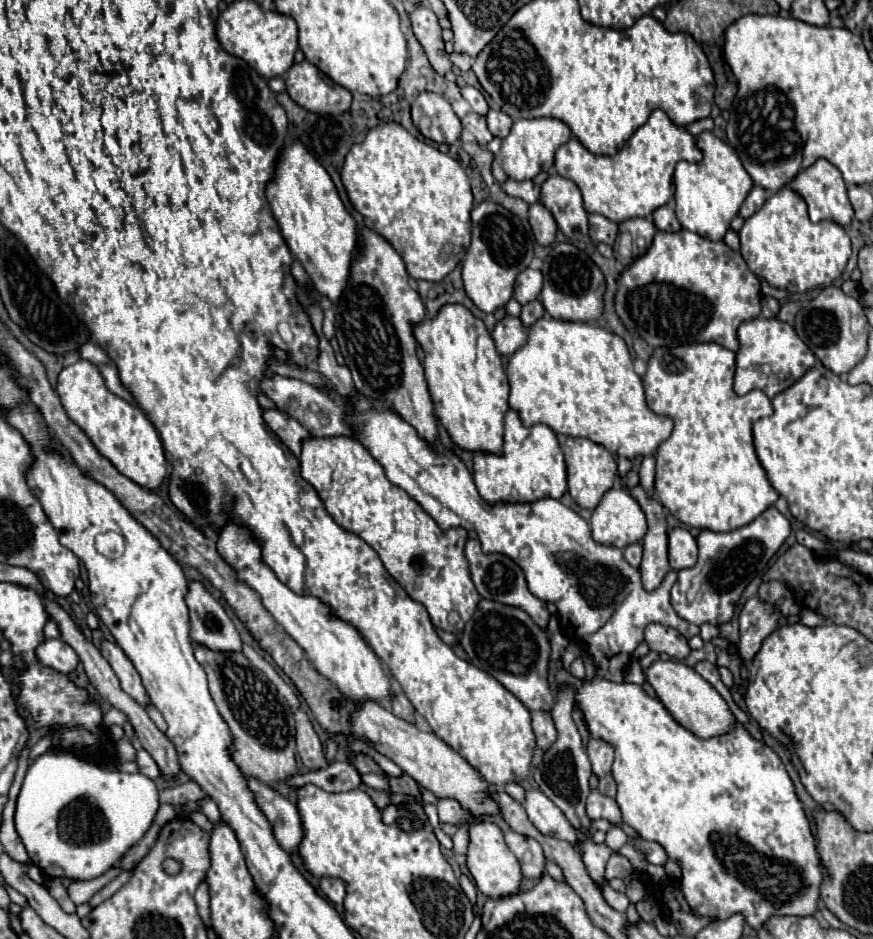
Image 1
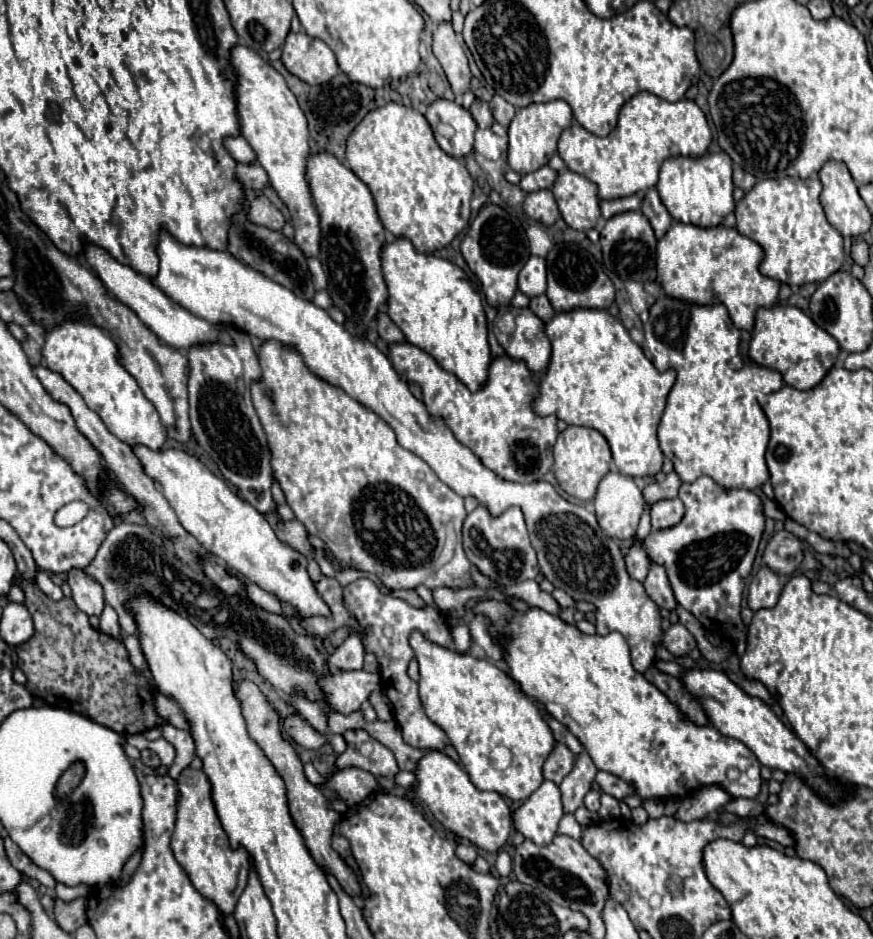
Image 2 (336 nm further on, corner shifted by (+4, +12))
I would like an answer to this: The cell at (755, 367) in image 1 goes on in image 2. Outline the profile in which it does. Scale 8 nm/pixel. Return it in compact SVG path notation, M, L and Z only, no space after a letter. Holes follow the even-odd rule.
M772 305L756 311L756 325L748 357L760 365L782 375L784 383L794 389L812 389L818 385L836 361L840 347L832 335L820 329L802 309L792 305Z

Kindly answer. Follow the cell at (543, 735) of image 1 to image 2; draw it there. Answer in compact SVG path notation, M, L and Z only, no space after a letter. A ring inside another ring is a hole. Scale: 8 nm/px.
M556 743L552 753L544 761L544 769L542 769L544 779L560 785L562 779L572 771L572 767L574 767L574 753L564 743Z

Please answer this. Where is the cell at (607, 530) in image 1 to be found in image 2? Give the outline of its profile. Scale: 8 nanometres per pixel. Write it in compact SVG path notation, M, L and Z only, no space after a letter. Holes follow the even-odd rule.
M610 471L598 485L594 505L598 523L608 537L630 539L636 535L644 497L632 477Z

